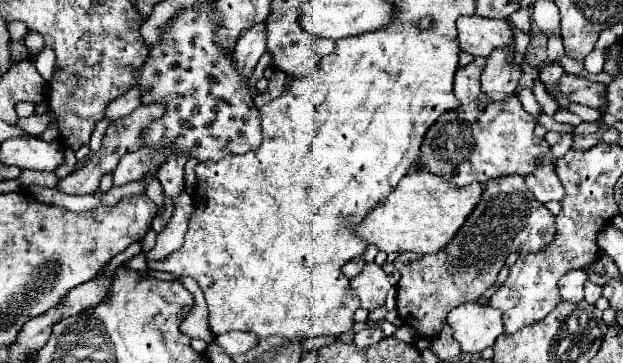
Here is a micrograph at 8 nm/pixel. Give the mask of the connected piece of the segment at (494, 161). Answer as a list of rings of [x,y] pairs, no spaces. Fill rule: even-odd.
[[[474,58],[468,66],[456,70],[454,92],[460,100],[458,114],[442,114],[440,120],[430,126],[422,140],[422,152],[418,158],[420,170],[438,174],[458,188],[472,182],[486,184],[492,178],[508,174],[528,176],[548,154],[548,144],[534,136],[534,116],[522,108],[518,96],[506,98],[506,102],[490,102],[490,98],[480,92],[478,78],[482,66],[486,66],[486,58]],[[516,102],[520,108],[516,108]]]

